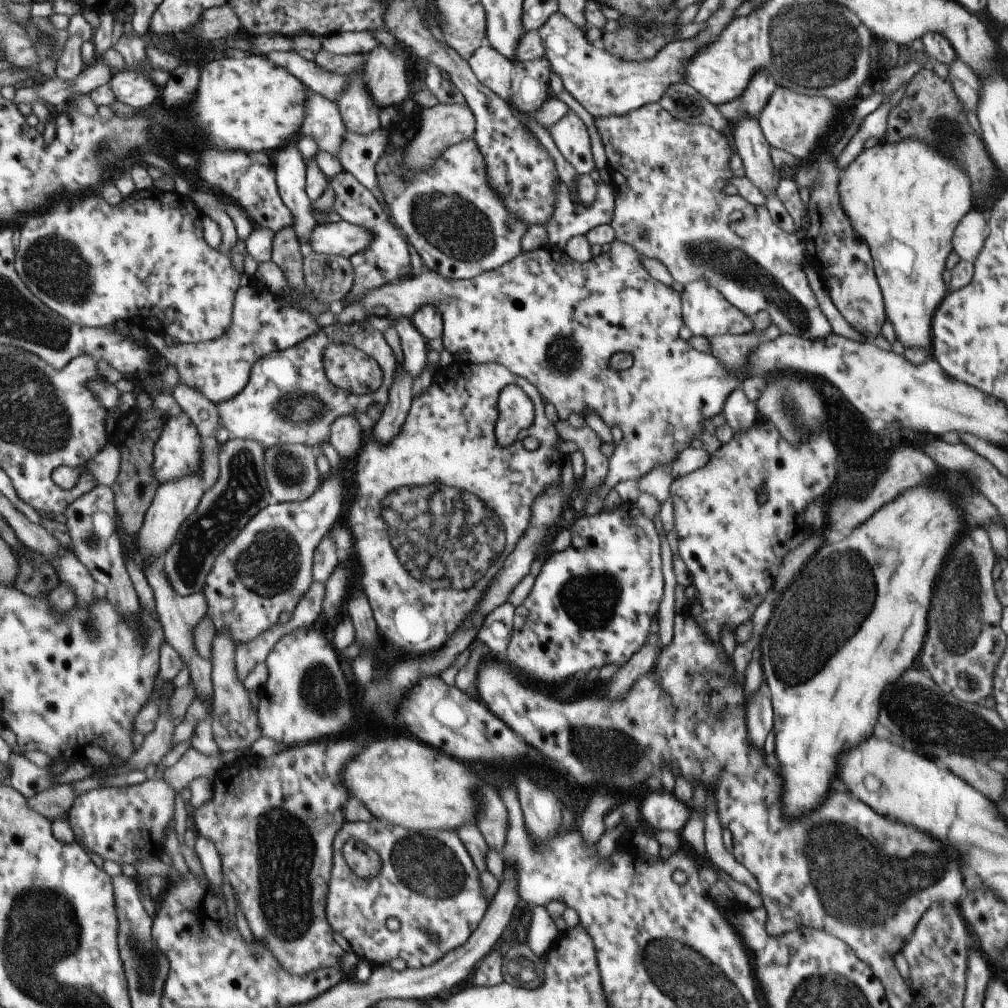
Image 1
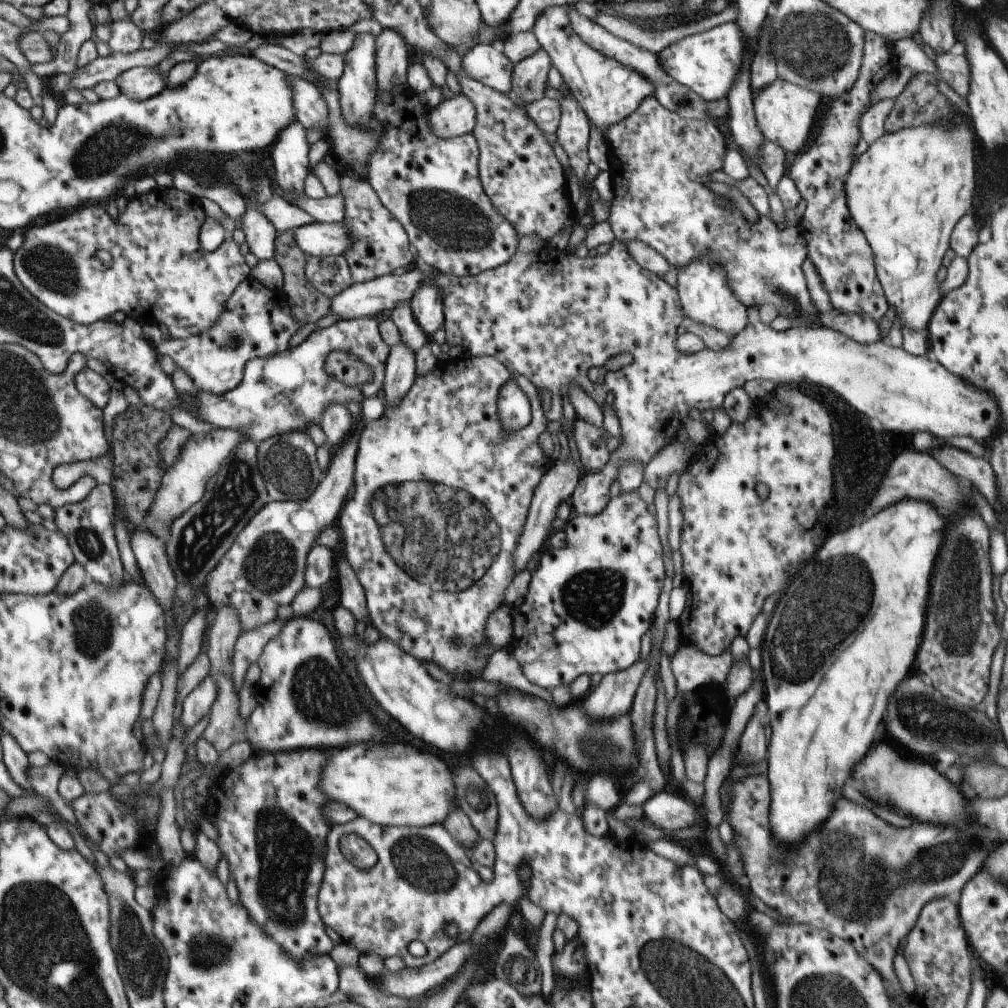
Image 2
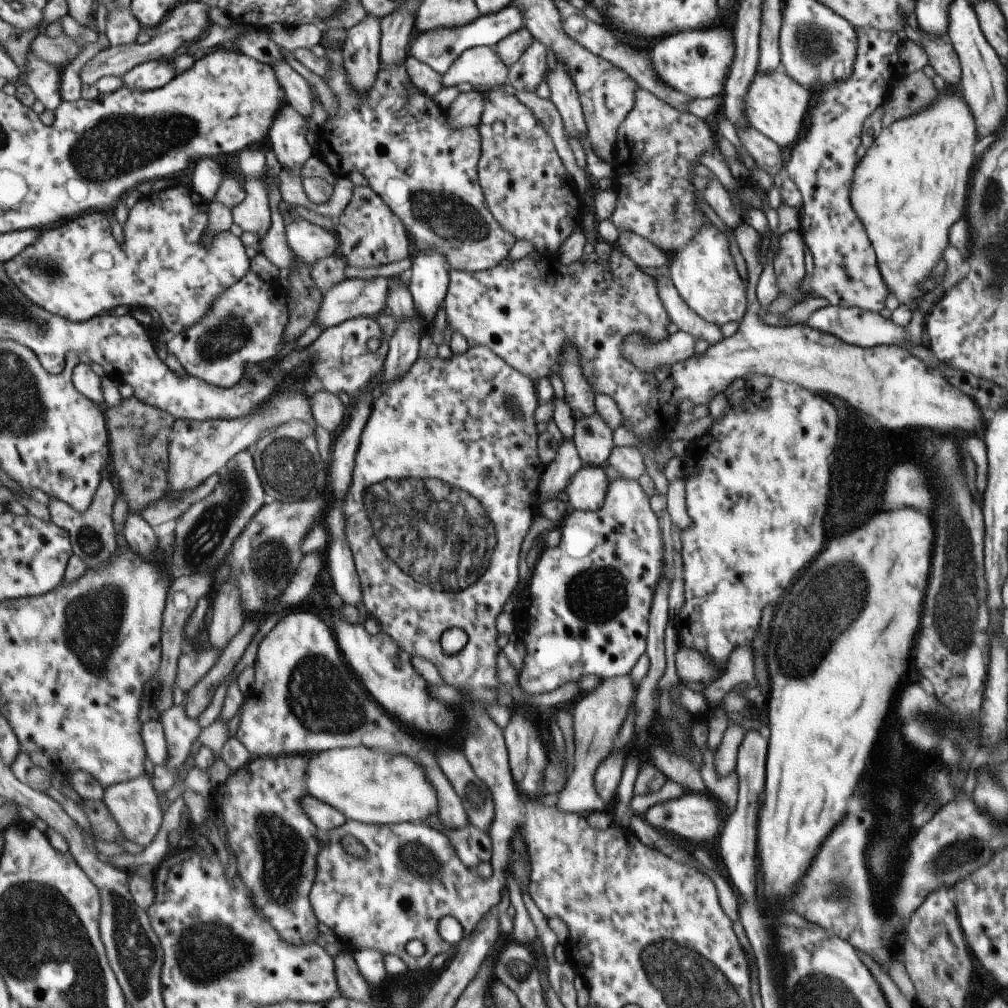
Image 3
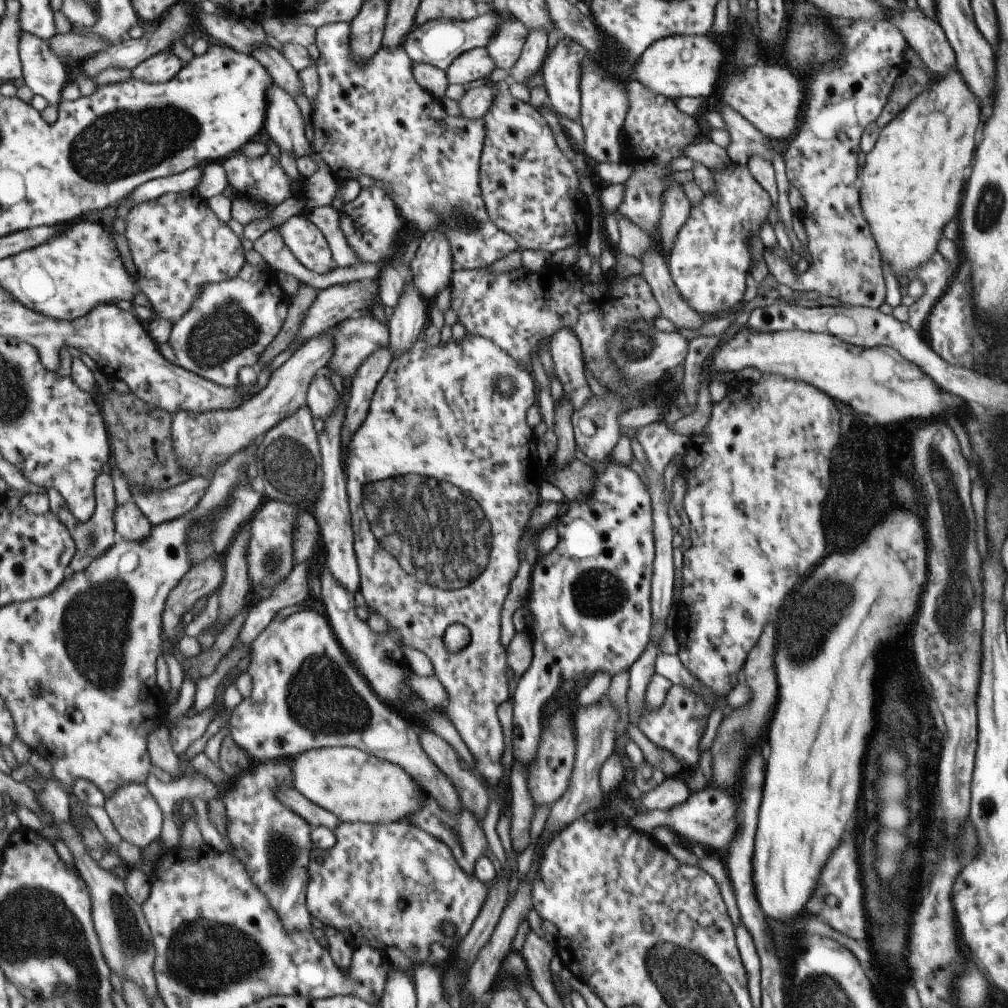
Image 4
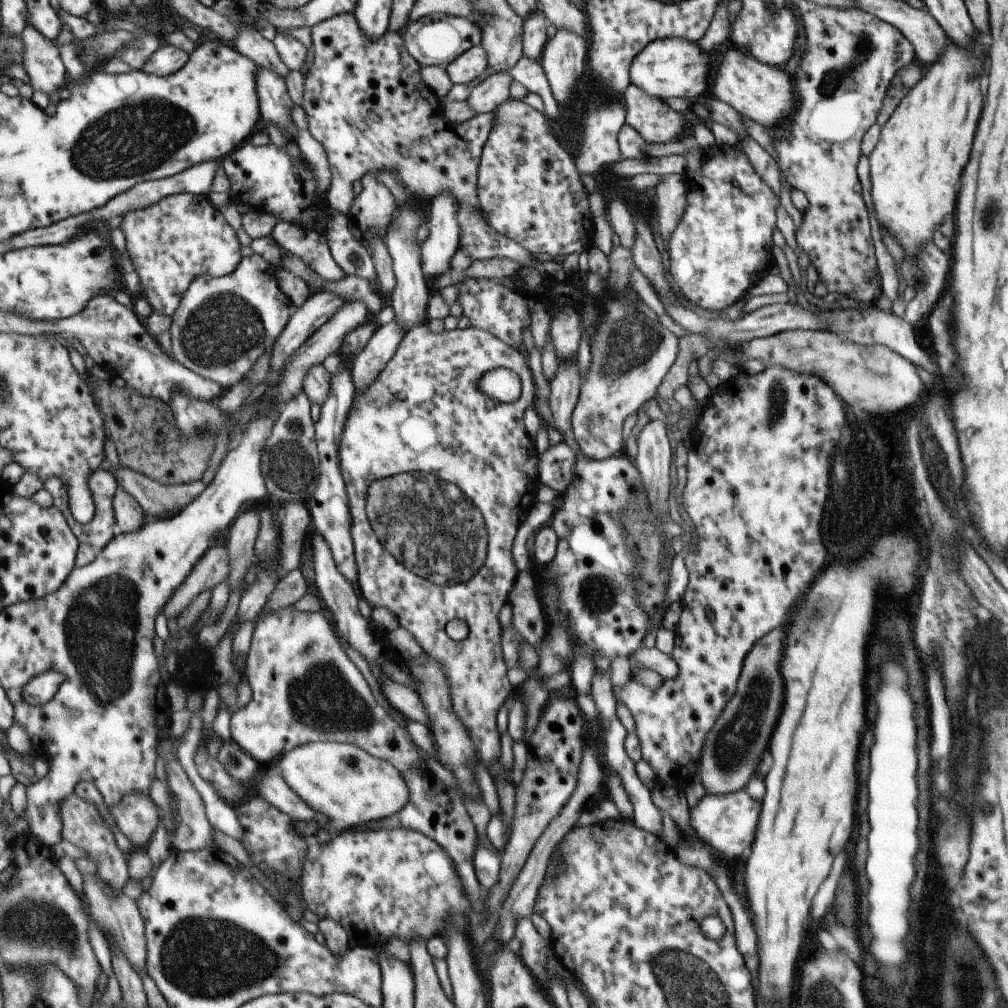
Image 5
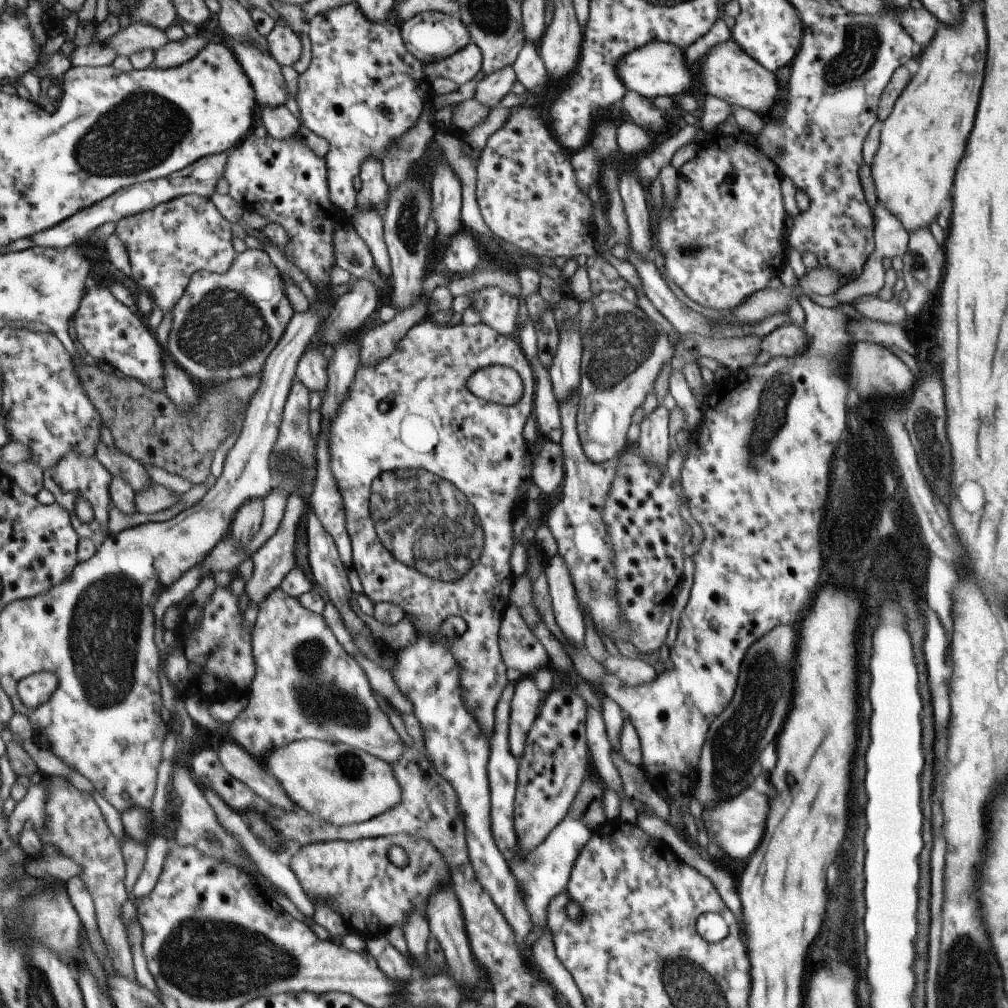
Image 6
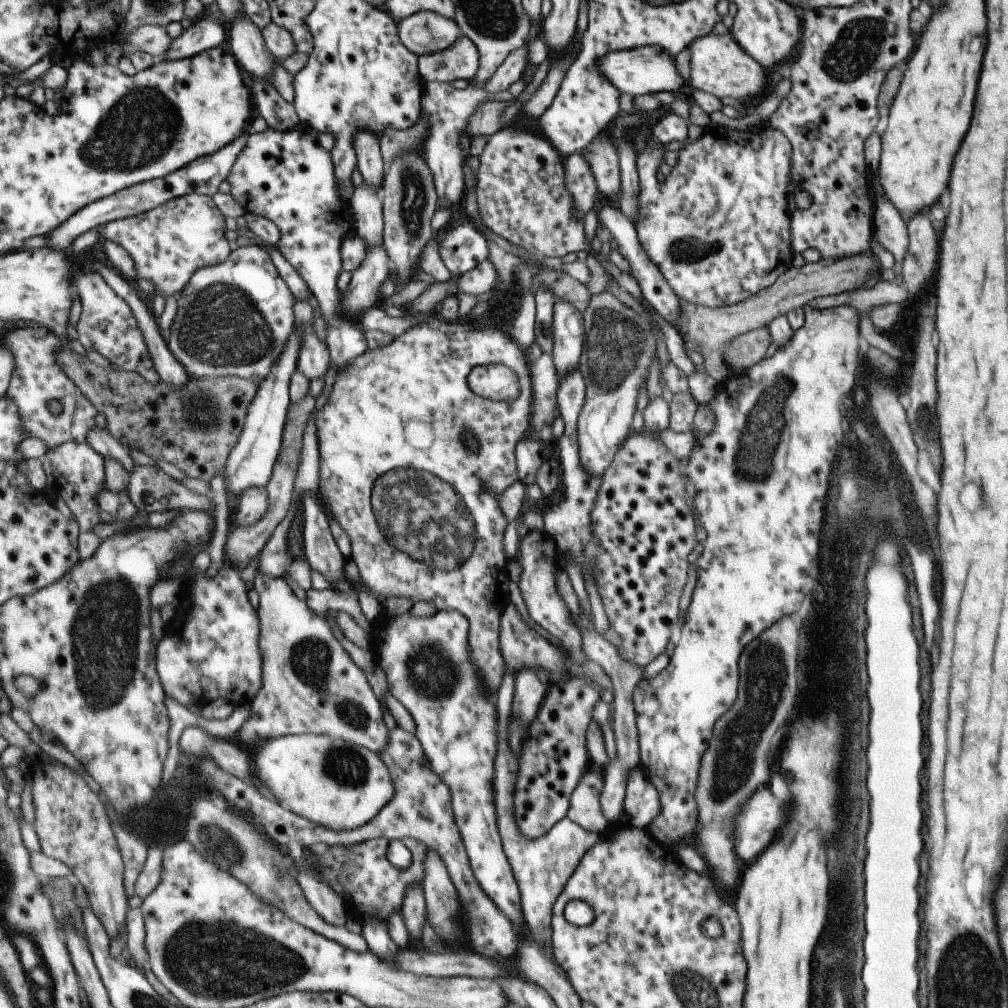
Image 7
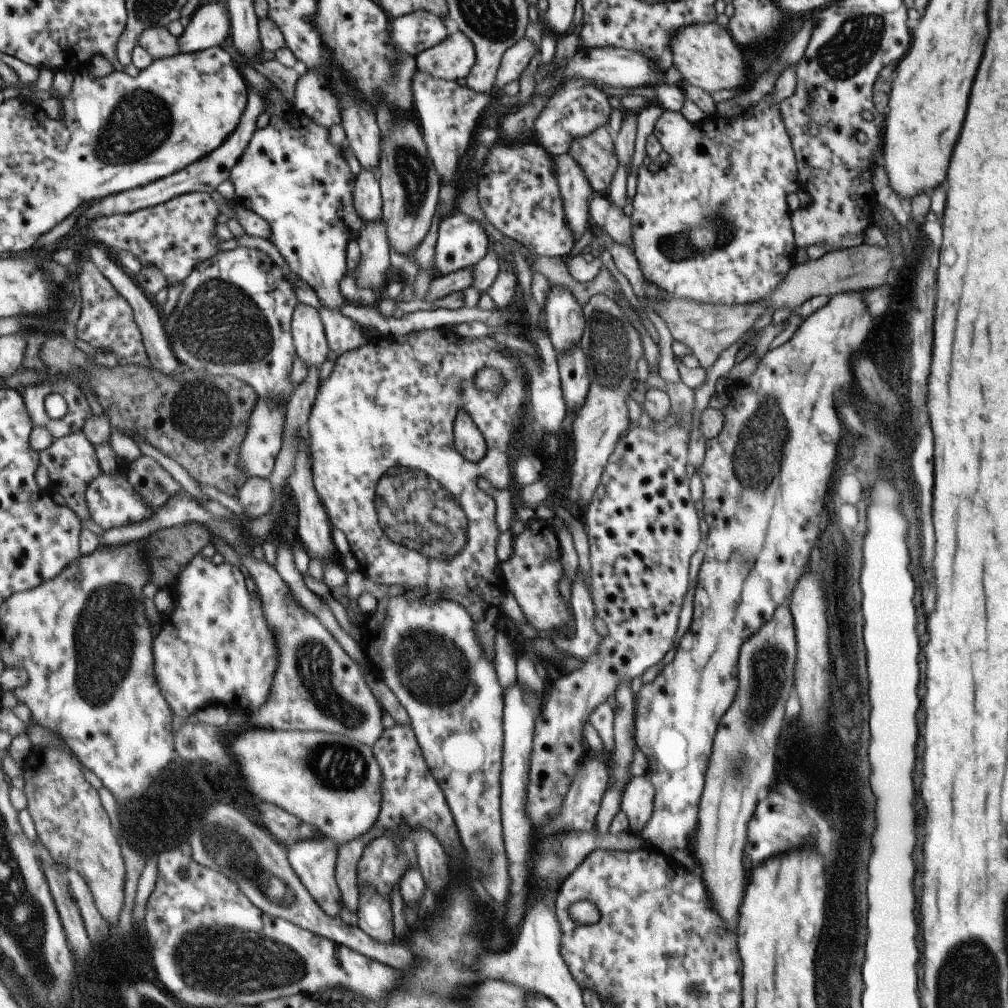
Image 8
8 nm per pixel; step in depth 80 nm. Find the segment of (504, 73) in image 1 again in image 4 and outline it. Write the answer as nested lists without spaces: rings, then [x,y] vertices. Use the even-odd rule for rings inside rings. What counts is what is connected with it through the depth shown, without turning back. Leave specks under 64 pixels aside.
[[[475,47],[462,52],[444,70],[448,84],[477,84],[489,82],[495,66],[484,47]]]

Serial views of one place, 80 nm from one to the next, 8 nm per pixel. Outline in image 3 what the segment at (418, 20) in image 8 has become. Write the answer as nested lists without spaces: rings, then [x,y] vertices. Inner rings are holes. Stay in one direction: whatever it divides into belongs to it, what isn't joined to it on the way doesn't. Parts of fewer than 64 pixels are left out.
[[[509,4],[502,8],[498,13],[477,17],[468,25],[449,28],[433,29],[415,33],[416,37],[410,45],[411,56],[430,66],[440,77],[442,77],[451,63],[464,51],[476,46],[495,46],[502,38],[505,38],[513,31],[523,29],[522,12],[515,6]]]

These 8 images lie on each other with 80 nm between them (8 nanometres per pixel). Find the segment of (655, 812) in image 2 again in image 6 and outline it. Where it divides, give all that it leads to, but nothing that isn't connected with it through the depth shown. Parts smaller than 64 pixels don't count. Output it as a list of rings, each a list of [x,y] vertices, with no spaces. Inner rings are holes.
[[[745,788],[737,794],[735,800],[731,798],[721,802],[719,806],[703,810],[701,822],[705,826],[709,840],[713,840],[727,856],[731,856],[731,860],[745,860],[761,840],[765,814],[767,814],[767,798],[763,794],[753,792],[751,788]]]

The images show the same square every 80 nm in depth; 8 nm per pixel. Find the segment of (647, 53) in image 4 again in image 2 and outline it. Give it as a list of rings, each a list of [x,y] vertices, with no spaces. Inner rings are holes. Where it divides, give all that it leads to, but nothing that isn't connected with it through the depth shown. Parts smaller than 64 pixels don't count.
[[[735,21],[726,22],[725,24],[714,26],[705,32],[686,36],[681,40],[668,44],[665,48],[657,52],[656,61],[659,62],[661,70],[663,70],[673,82],[677,82],[679,86],[685,86],[685,88],[697,94],[703,101],[725,100],[729,88],[731,88],[733,82],[735,82],[735,76],[737,76],[743,60],[749,58],[751,52],[753,52],[753,55],[755,54],[755,50],[757,50],[757,38],[759,38],[759,34],[755,36],[755,42],[747,48],[745,42],[743,42],[741,30],[735,26]]]

